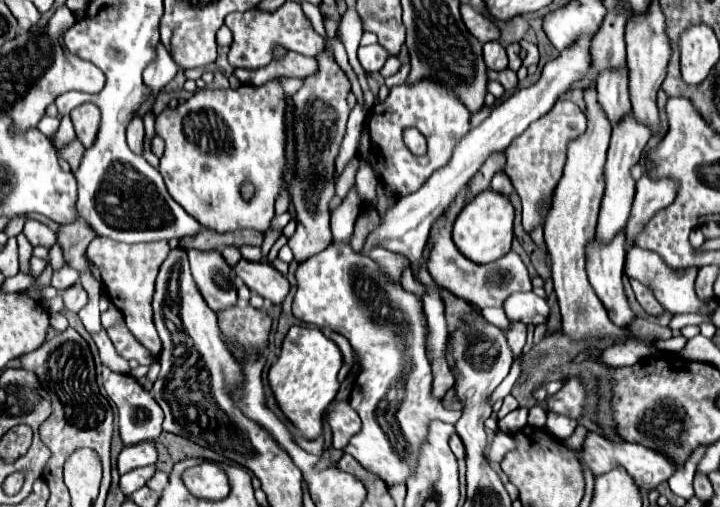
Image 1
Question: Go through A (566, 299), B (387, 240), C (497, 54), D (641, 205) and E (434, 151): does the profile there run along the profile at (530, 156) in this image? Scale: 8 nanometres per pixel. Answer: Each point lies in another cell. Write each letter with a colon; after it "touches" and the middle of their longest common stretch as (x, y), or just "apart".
A: touches (566, 154)
B: touches (533, 121)
C: apart
D: apart
E: apart

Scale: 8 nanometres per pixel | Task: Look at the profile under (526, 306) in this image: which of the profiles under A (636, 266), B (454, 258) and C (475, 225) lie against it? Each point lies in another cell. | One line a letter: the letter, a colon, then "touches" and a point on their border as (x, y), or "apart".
A: apart
B: touches (516, 292)
C: apart

